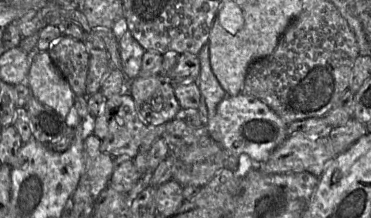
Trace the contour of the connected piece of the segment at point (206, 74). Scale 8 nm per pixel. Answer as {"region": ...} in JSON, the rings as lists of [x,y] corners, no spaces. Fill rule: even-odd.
{"region":[[[208,42],[203,45],[199,51],[198,58],[200,71],[197,78],[197,84],[208,112],[206,128],[209,132],[209,136],[219,144],[220,133],[218,132],[216,124],[216,110],[219,102],[227,96],[227,93],[219,84],[211,69]]]}

